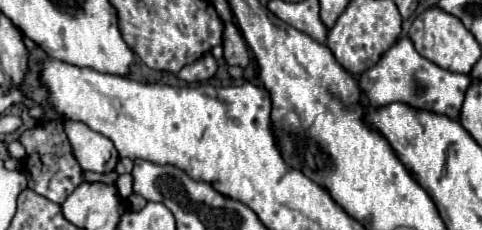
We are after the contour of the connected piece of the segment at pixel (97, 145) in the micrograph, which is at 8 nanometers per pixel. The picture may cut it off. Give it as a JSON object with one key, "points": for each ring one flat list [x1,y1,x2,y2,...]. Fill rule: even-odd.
{"points":[[64,121,64,131,70,139,76,161,84,171,108,173,116,169,118,151,108,137,92,131,88,125,78,121]]}

